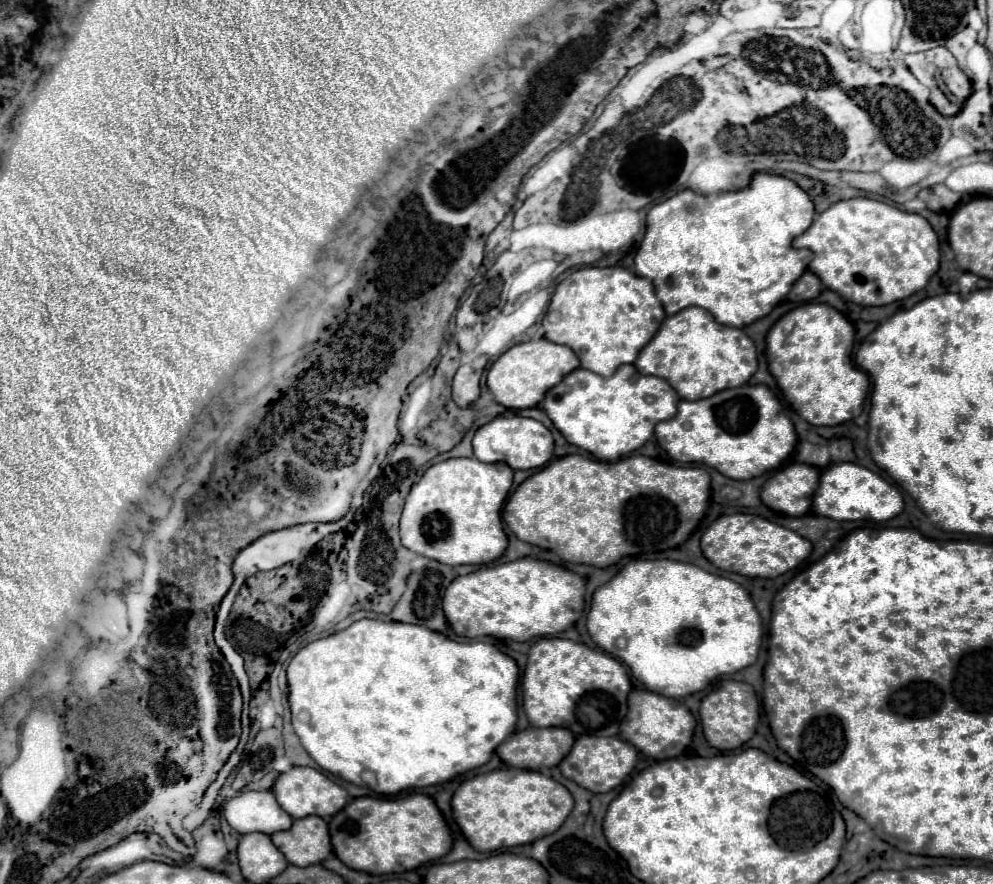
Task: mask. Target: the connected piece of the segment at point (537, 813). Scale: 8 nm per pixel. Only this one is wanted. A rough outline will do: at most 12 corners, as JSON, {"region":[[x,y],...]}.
{"region":[[499,768],[451,806],[469,844],[493,852],[553,834],[563,784]]}

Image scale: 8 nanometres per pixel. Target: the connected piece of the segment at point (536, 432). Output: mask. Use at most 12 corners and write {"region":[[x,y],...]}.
{"region":[[497,416],[477,430],[487,464],[535,470],[553,458],[553,436],[533,418]]}

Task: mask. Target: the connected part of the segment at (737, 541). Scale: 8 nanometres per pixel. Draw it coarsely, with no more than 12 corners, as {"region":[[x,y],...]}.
{"region":[[753,514],[717,518],[701,538],[709,562],[777,578],[811,542]]}

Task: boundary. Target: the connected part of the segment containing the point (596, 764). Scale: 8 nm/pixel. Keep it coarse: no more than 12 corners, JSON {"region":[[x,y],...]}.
{"region":[[583,734],[559,768],[601,794],[633,772],[637,750]]}

